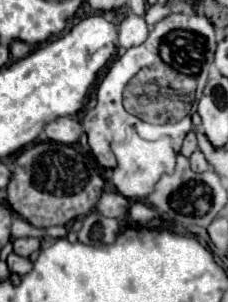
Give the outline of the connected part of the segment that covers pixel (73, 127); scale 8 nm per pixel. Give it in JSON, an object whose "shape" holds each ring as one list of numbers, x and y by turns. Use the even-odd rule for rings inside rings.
{"shape":[[59,117,45,127,45,133,51,141,75,143,83,135,83,125,75,117]]}

